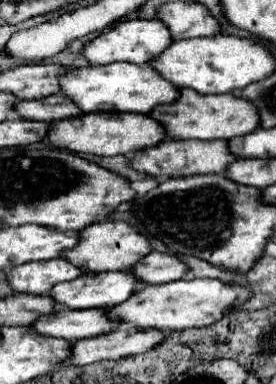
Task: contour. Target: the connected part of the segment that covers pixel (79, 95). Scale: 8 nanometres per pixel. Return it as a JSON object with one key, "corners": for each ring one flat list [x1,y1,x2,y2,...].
{"corners":[[114,62,108,66,84,66,70,70,62,80,62,94,72,98,84,112,98,112,98,110,114,110,114,112,138,112,150,114,152,108,158,104,172,104,180,90,176,84,168,82,150,64,138,66,128,62]]}

